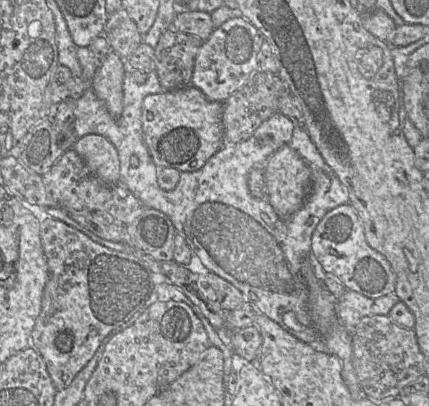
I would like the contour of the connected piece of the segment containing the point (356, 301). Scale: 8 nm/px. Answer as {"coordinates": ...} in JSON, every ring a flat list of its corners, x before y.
{"coordinates":[[352,290,337,299,336,313,340,322,353,330,359,321,371,315,389,315,391,308,399,301,393,292,378,298,369,298]]}

